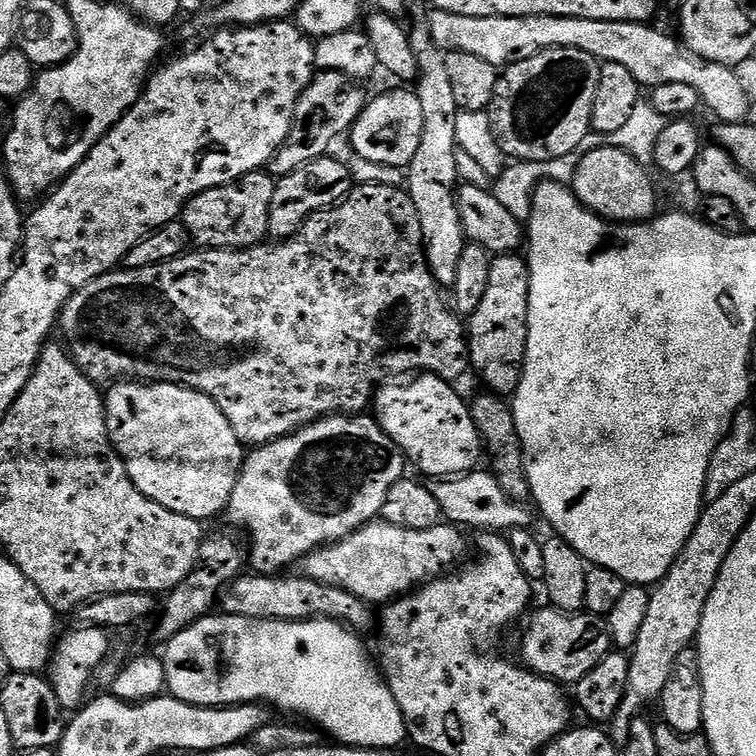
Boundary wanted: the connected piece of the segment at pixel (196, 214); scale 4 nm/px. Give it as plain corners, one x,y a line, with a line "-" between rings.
261,170
198,194
182,213
182,223
188,231
189,241
200,248
253,248
256,244
265,243
269,239
270,198
274,198
276,182
277,177
271,171

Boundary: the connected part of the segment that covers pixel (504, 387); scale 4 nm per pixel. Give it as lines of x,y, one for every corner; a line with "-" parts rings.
500,254
490,266
490,283
478,310
466,320
468,359
471,371
480,375
489,393
501,398
515,396
524,373
524,355
528,345
530,310
530,270
520,254

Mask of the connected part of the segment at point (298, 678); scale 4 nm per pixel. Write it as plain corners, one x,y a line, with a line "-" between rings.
209,614
203,620
198,621
194,626
182,630
174,639
167,641
165,652
162,652
162,659
165,666
165,678
167,680
167,691
176,696
182,702
191,704
207,704
214,708
220,708
224,704
251,704
263,702
265,705
277,704
284,712
293,712
293,717
303,718
309,725
315,726
321,733
329,732
333,741
341,744
349,744
355,748
396,748
400,743
408,740
408,727
402,718
402,710
398,710
398,702
394,702
394,694
390,690
387,680
384,679
381,669
372,665
368,652
359,635
353,629
343,625
338,620
251,620
241,616
229,616
227,614

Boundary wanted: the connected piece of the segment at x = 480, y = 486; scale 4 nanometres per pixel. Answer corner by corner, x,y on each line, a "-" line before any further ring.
473,470
463,476
436,478
431,481
430,487
440,507
441,517
447,523
464,530
480,528
479,530
491,530
497,534
507,533
513,528
529,527
533,522
531,514
526,510
528,508
523,503
511,500
491,471
480,471

